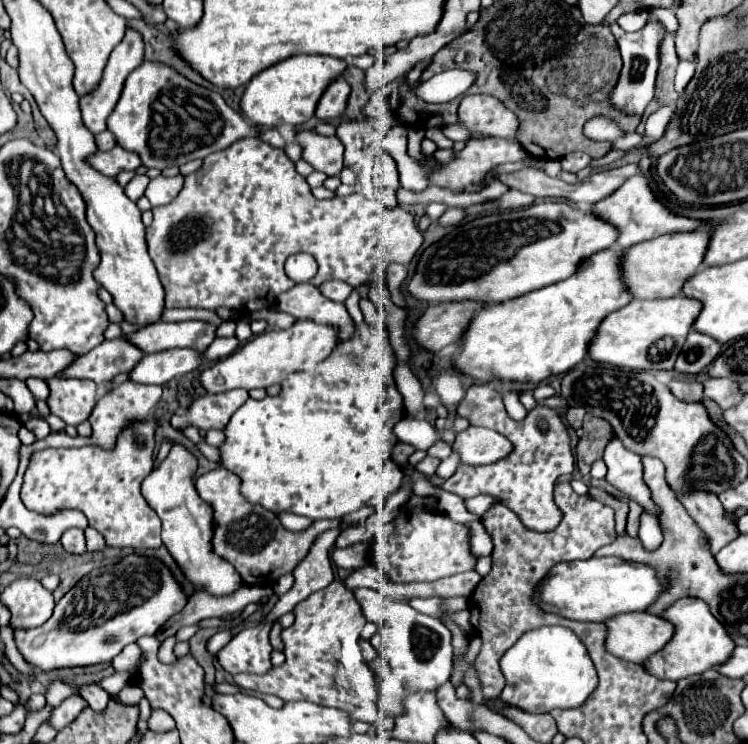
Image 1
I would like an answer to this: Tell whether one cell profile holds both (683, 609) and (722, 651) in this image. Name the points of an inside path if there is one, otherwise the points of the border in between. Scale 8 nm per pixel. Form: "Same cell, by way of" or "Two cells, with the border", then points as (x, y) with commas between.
Same cell, by way of (695, 628)

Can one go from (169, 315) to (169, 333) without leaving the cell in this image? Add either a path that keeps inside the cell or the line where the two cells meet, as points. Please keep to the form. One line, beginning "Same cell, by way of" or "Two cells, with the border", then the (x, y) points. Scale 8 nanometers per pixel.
Two cells, with the border (161, 322), (172, 323), (185, 322), (188, 320), (199, 320), (201, 322), (208, 322), (209, 324), (214, 324), (215, 326), (217, 326), (217, 328)

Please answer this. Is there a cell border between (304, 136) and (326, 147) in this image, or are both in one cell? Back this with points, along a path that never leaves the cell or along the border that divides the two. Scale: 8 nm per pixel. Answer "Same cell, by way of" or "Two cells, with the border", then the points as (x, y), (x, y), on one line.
Same cell, by way of (316, 143)

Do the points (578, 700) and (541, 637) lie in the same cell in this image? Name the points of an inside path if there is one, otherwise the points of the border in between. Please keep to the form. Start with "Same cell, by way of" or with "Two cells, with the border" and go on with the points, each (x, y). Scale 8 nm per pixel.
Same cell, by way of (564, 669)

